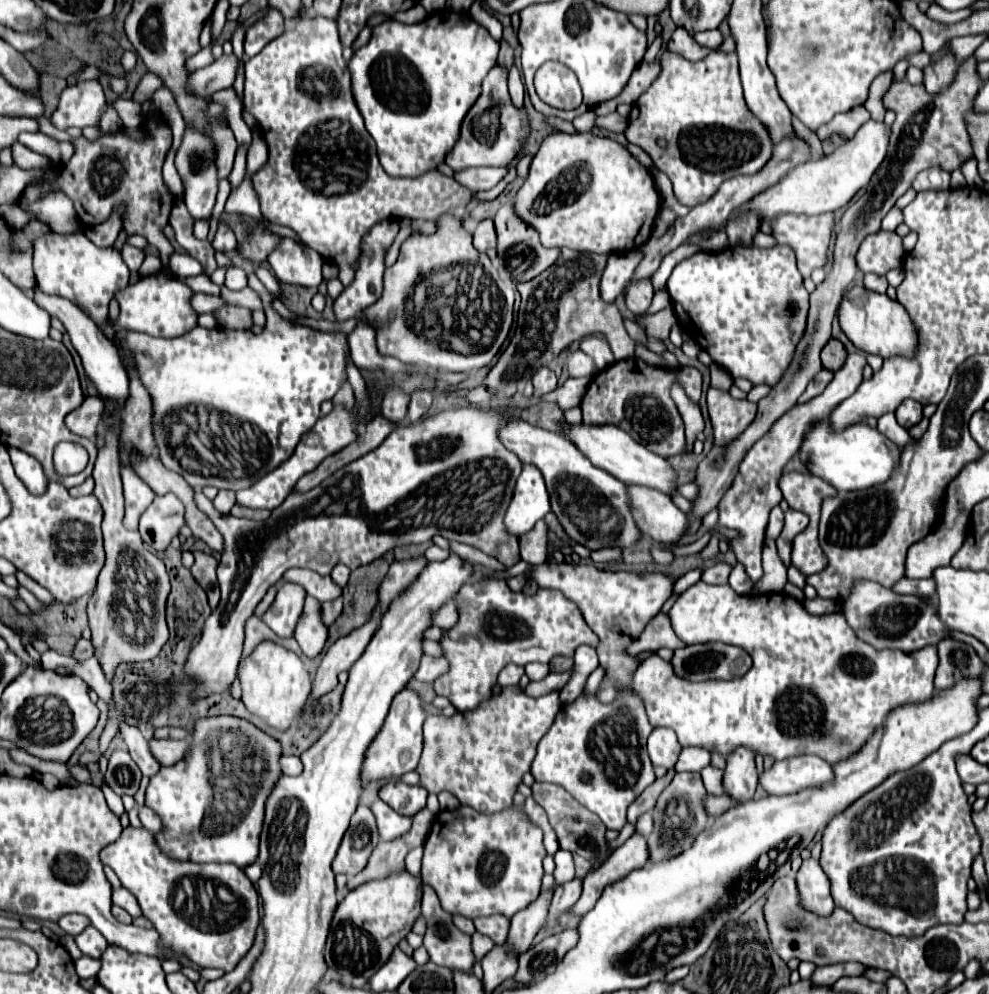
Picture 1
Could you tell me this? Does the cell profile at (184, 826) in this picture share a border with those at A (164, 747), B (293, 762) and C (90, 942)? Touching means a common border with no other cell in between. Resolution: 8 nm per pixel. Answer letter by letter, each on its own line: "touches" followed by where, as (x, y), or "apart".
A: touches (183, 757)
B: touches (279, 764)
C: apart

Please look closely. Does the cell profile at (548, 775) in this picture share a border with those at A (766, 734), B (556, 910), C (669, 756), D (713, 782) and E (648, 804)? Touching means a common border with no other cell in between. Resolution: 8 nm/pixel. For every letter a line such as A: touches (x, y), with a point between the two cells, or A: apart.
A: touches (631, 694)
B: apart
C: touches (647, 748)
D: apart
E: touches (637, 797)

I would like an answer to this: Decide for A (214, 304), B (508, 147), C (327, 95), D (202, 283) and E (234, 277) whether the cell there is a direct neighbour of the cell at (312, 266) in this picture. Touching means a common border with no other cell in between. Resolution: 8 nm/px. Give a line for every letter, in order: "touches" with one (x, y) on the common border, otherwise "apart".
A: apart
B: apart
C: touches (316, 251)
D: apart
E: apart

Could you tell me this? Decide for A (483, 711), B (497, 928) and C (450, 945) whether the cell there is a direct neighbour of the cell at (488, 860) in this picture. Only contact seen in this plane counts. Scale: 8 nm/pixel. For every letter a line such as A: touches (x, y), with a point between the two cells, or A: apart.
A: touches (493, 813)
B: touches (492, 915)
C: touches (438, 898)

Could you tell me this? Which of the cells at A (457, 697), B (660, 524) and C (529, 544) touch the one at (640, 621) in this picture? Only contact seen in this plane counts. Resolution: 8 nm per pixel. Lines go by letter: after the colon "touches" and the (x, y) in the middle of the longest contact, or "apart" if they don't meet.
A: touches (578, 607)
B: apart
C: touches (539, 563)

